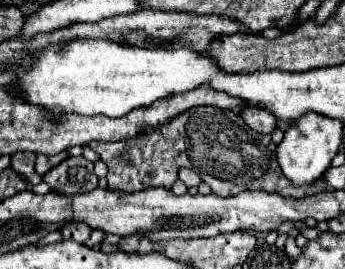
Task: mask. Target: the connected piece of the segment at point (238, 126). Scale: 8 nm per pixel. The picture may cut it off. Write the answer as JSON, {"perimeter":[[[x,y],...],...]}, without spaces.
{"perimeter":[[[193,107],[177,115],[171,123],[149,129],[137,139],[117,143],[93,141],[89,147],[107,163],[109,189],[123,193],[135,193],[151,187],[171,189],[181,167],[189,167],[199,173],[199,177],[211,187],[211,191],[221,197],[237,195],[247,189],[271,191],[283,197],[305,197],[327,189],[325,177],[313,181],[313,185],[295,187],[293,183],[289,183],[289,179],[281,173],[281,167],[277,165],[277,145],[271,141],[271,135],[249,129],[237,111],[219,107]]]}

